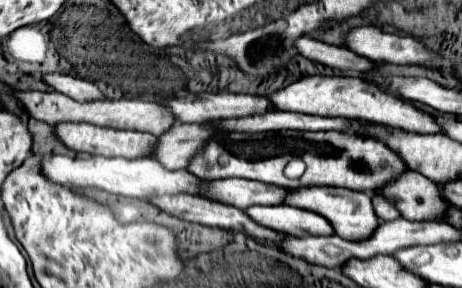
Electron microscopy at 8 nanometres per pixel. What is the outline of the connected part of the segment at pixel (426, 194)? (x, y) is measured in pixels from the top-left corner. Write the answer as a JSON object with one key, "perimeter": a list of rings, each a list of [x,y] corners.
{"perimeter":[[[404,170],[376,194],[384,196],[406,220],[434,220],[432,214],[438,208],[446,208],[446,200],[438,196],[436,184],[414,170]]]}

